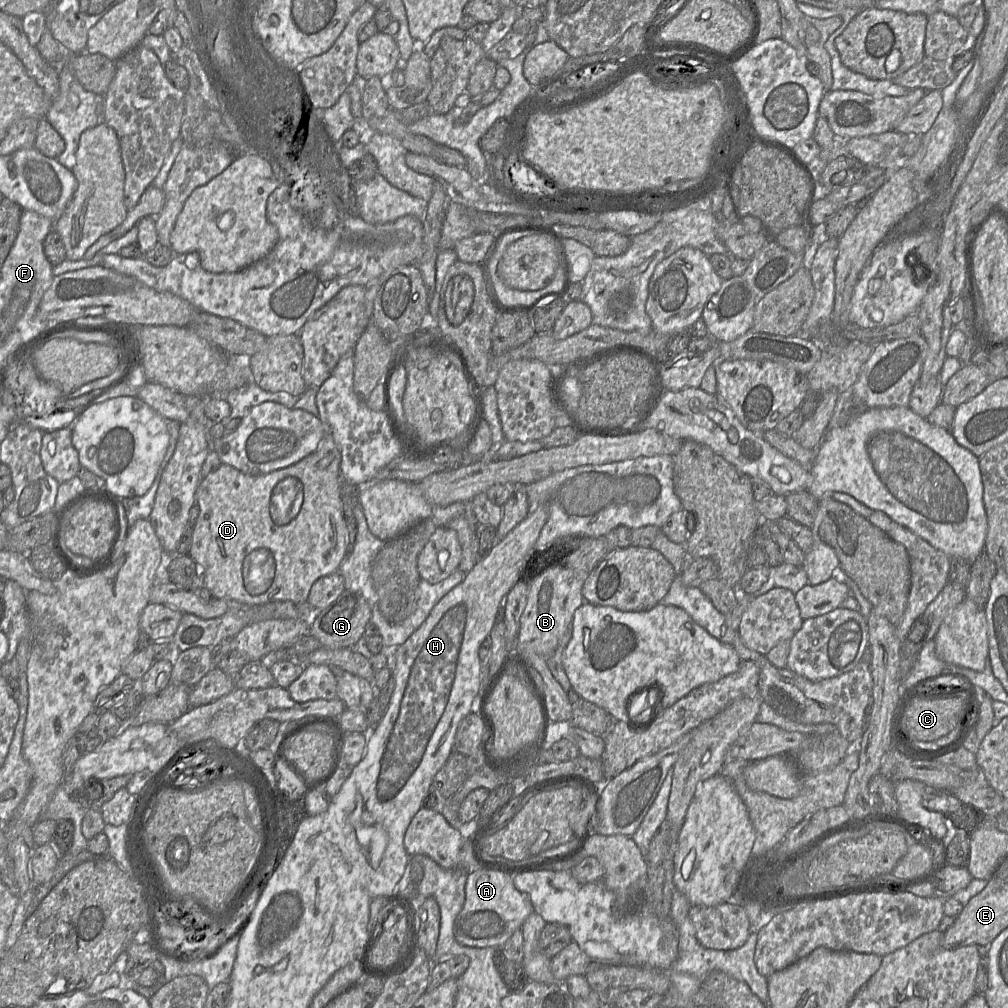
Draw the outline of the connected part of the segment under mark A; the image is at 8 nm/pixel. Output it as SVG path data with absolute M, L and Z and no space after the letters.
M484 865L467 875L465 901L454 922L455 939L463 946L501 948L534 912L531 901L514 886L511 875L487 868Z

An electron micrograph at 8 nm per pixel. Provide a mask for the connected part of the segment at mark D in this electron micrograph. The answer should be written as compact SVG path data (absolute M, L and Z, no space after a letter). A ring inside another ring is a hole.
M327 431L314 452L286 468L262 475L249 475L223 463L217 470L201 479L195 495L195 504L199 506L200 512L193 529L192 544L188 555L202 570L203 586L211 592L214 598L226 599L233 604L247 606L257 606L273 601L307 603L312 585L319 578L339 570L348 555L348 528L340 495L340 464L341 452L331 433Z

